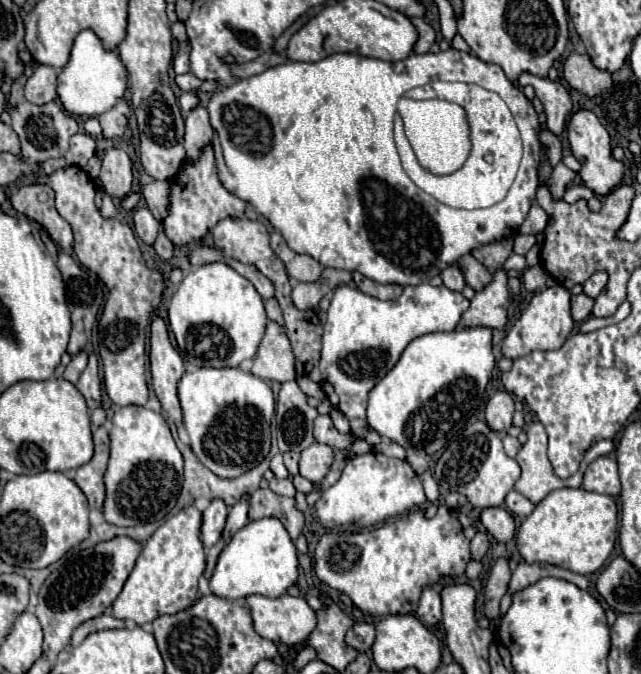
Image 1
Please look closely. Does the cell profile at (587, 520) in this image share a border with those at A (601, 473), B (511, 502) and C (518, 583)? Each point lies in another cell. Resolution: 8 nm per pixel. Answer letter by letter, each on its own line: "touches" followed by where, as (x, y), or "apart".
A: touches (599, 492)
B: touches (528, 514)
C: touches (553, 564)

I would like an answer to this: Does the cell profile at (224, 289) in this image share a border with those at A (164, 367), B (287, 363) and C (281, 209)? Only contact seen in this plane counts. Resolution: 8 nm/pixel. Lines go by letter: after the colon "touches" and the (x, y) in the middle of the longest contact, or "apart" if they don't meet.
A: touches (182, 357)
B: touches (261, 340)
C: apart

